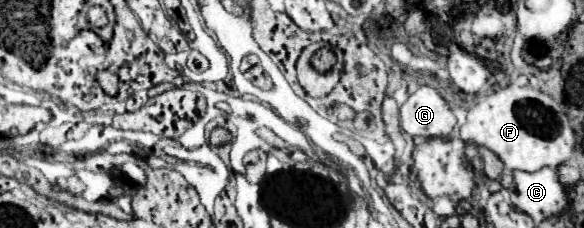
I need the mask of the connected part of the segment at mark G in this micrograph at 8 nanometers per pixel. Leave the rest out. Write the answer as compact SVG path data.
M420 86L400 108L400 124L410 136L450 136L456 116L438 90Z

